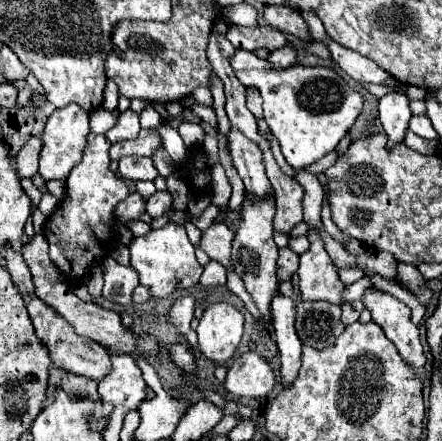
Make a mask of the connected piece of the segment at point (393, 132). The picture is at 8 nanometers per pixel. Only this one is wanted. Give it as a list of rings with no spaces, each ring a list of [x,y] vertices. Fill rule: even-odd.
[[[389,93],[379,99],[379,119],[387,135],[387,149],[393,149],[403,141],[411,119],[409,99],[401,93]]]

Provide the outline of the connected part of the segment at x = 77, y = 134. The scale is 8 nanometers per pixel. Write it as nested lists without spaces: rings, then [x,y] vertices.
[[[75,103],[63,109],[55,109],[51,117],[47,119],[45,131],[41,137],[43,147],[39,155],[39,175],[45,181],[67,179],[69,171],[81,161],[81,151],[85,149],[85,135],[89,135],[89,113],[87,111],[81,111],[81,107],[77,107]]]

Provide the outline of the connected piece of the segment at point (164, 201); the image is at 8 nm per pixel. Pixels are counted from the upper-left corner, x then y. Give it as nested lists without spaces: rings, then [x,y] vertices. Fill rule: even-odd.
[[[157,191],[149,201],[147,201],[147,207],[145,207],[145,213],[151,217],[151,219],[157,219],[161,217],[163,213],[167,213],[171,209],[171,193],[161,193]]]

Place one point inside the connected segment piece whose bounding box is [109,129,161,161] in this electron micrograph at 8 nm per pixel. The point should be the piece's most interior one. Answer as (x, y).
(147, 141)

